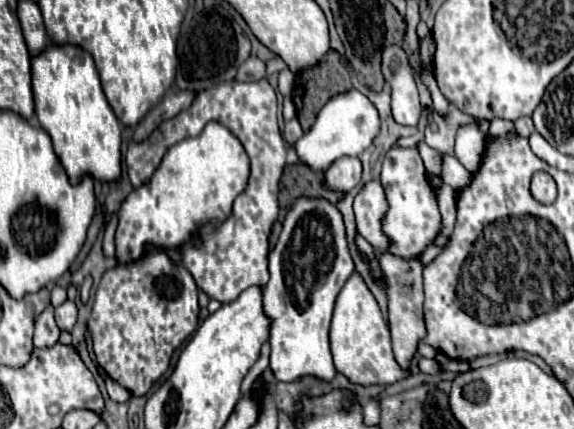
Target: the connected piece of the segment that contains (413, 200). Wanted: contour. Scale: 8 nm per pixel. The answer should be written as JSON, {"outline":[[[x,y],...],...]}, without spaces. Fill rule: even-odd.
{"outline":[[[398,146],[390,148],[382,164],[380,180],[388,198],[388,210],[382,216],[382,232],[388,238],[386,252],[400,258],[418,258],[428,246],[432,246],[442,226],[438,198],[434,194],[434,188],[430,186],[418,150]]]}

